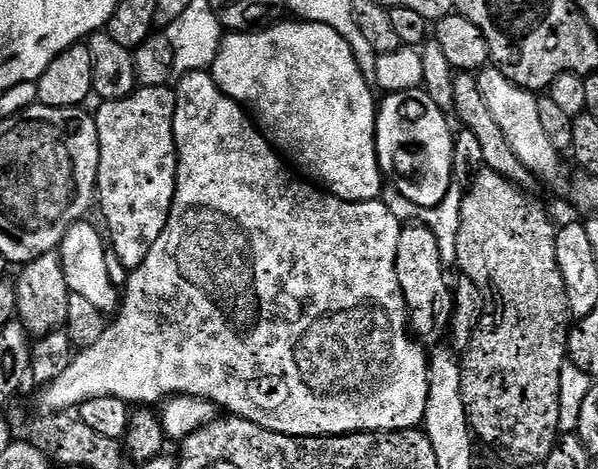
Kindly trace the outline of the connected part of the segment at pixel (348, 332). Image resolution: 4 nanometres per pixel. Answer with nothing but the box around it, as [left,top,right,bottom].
[38,71,430,436]

